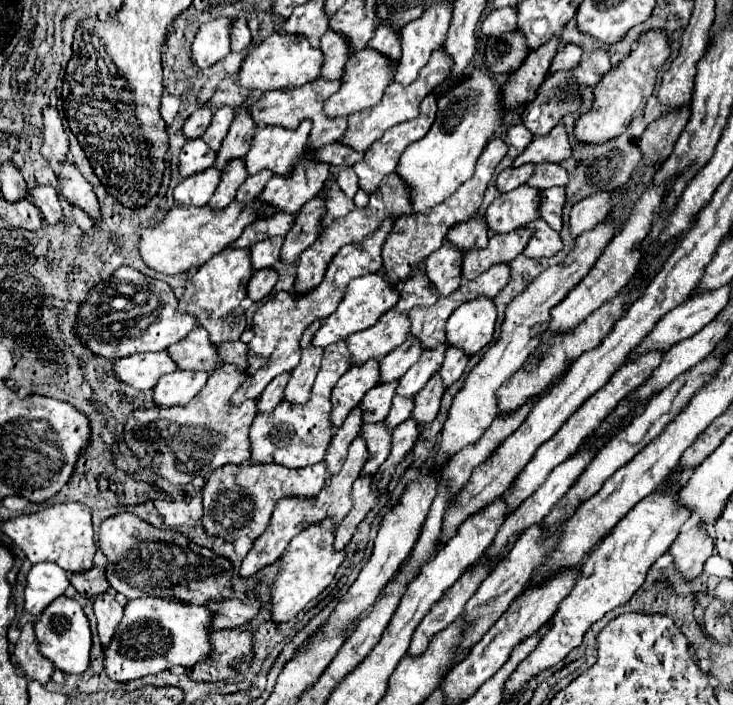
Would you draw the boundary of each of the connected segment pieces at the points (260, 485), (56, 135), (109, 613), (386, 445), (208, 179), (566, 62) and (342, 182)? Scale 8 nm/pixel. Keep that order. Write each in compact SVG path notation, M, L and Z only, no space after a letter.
M324 461L320 465L304 469L288 469L284 465L274 463L224 465L208 477L202 489L202 505L204 505L202 525L208 535L220 537L224 541L236 541L242 535L256 539L266 531L272 519L272 511L282 497L290 495L314 497L324 487L326 477L328 469Z
M54 107L44 109L44 145L42 155L48 163L62 165L68 155L68 135L64 133L62 119Z
M102 593L100 597L94 599L94 615L98 621L100 641L104 647L108 647L116 633L116 627L124 617L124 607L114 599L112 593Z
M386 421L362 425L360 435L368 441L370 459L368 465L364 465L364 473L376 473L378 467L388 459L392 449L392 429L386 425Z
M212 167L212 169L194 173L192 177L184 179L184 181L174 189L174 199L176 199L176 203L196 205L196 207L208 205L210 197L212 197L214 191L218 189L218 183L220 183L220 177L222 177L220 173L222 173L220 169Z
M564 45L556 53L556 57L550 65L550 71L554 73L554 71L562 71L562 69L574 69L580 63L580 57L582 57L582 47L580 45Z
M344 167L344 169L338 173L338 179L336 179L336 181L338 181L340 189L346 193L346 197L354 199L356 191L360 189L360 187L358 187L358 177L356 177L354 169L352 169L352 167Z

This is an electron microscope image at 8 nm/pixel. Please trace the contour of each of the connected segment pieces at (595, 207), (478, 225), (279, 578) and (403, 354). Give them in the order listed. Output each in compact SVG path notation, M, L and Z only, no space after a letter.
M614 191L594 193L572 207L572 213L570 213L572 237L578 237L580 233L594 229L598 223L602 223L606 219L608 211L612 209L612 197L614 197L612 193Z
M476 213L474 217L470 217L468 221L462 221L458 225L454 225L448 231L448 241L452 245L458 245L462 251L474 249L474 247L486 247L488 245L488 223L486 217Z
M324 519L316 525L306 527L300 535L296 535L290 541L288 549L282 555L280 573L274 577L274 583L272 583L272 619L276 623L294 619L296 613L302 611L308 601L318 597L334 581L338 567L346 559L346 549L334 549L336 529L338 529L336 523L332 523L330 519Z
M408 337L400 347L396 347L388 357L380 361L380 383L400 379L424 353L424 347L416 337Z

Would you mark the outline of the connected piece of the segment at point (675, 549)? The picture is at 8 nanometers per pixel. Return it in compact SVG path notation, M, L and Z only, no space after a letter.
M692 525L688 531L682 531L670 547L674 563L684 573L684 577L694 579L702 573L704 561L714 551L714 539L708 535L704 525Z

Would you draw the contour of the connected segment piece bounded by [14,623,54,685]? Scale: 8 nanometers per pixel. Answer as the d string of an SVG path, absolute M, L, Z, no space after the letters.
M26 623L22 627L22 635L16 643L16 651L14 651L20 669L24 671L26 679L36 679L42 685L46 685L54 673L54 665L40 655L38 651L38 641L34 635L34 625Z

